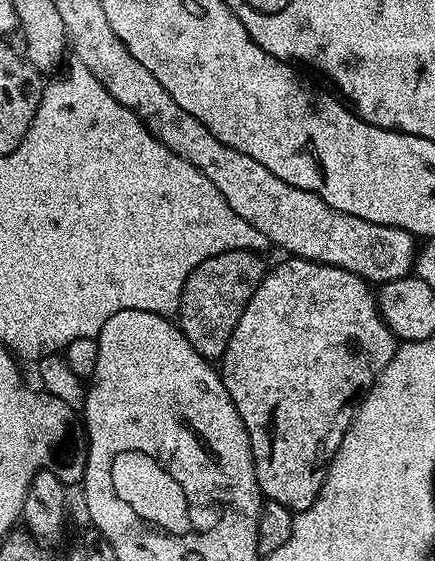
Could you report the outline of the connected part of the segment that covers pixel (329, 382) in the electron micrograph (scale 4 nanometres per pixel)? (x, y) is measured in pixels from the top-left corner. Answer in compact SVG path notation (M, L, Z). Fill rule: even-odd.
M286 257L283 260L283 263L278 263L275 267L273 264L267 270L256 293L252 293L240 321L236 321L236 329L232 329L228 349L222 354L220 360L220 374L224 381L224 389L228 389L228 397L232 397L232 405L236 405L236 409L244 421L244 429L248 429L258 488L261 489L263 496L269 502L279 503L289 511L297 513L308 509L312 505L312 501L316 501L316 497L324 485L326 471L329 469L332 457L342 440L343 428L340 423L338 427L338 418L345 413L346 406L350 402L353 404L373 383L374 378L384 369L384 365L388 365L388 361L392 361L396 350L396 340L389 325L382 320L382 314L378 312L378 300L375 292L365 279L356 273L348 273L348 269L340 269L336 265L313 263L311 259Z

